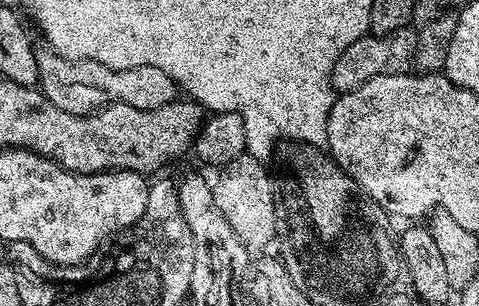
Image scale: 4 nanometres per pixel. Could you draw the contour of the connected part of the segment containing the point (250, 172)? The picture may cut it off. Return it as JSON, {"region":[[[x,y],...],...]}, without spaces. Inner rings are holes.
{"region":[[[243,154],[228,162],[217,174],[218,181],[213,181],[214,201],[224,214],[224,222],[232,226],[232,234],[240,238],[243,249],[251,254],[263,251],[266,243],[275,239],[280,204],[276,199],[276,184],[266,173],[267,165],[255,156]]]}

